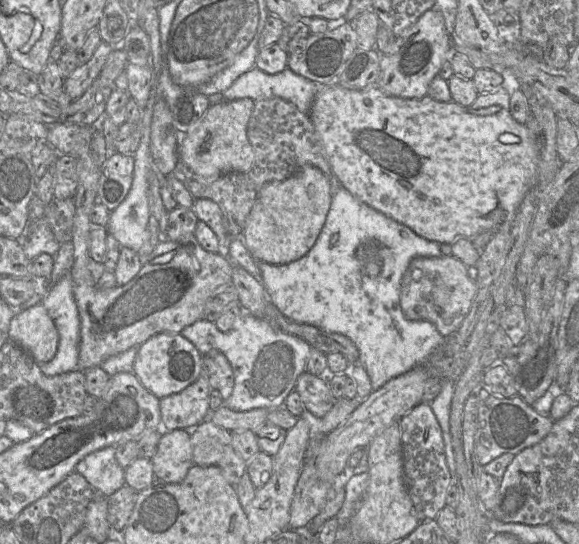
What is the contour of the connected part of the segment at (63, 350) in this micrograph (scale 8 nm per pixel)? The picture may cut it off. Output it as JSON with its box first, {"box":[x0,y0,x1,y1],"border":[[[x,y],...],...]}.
{"box":[39,271,80,377],"border":[[[69,271],[49,288],[41,302],[59,336],[53,359],[39,364],[41,372],[49,377],[79,369],[80,319],[72,288]]]}

